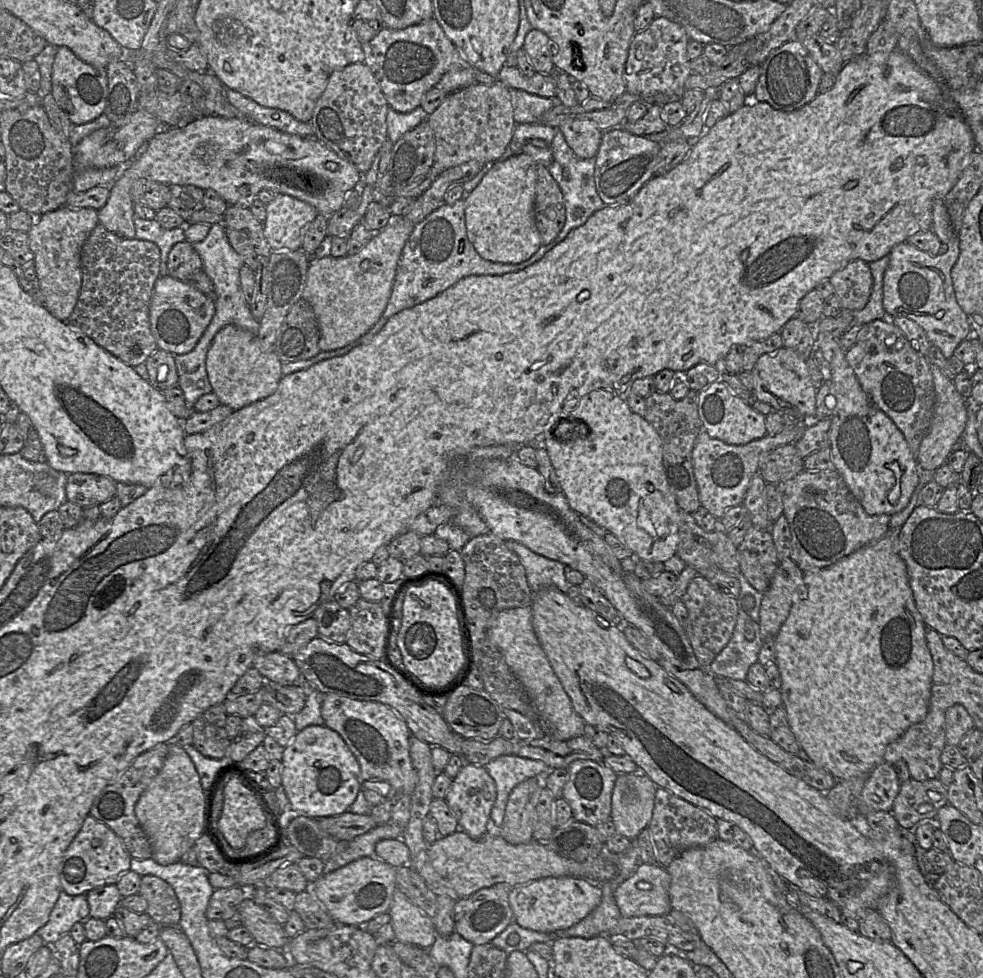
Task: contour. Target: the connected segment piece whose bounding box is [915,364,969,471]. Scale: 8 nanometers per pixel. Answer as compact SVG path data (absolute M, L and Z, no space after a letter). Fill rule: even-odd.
M931 364L933 376L935 403L930 426L924 435L915 458L920 470L936 470L944 465L953 451L953 446L960 440L967 422L967 402L956 389L952 380L945 376L941 370Z

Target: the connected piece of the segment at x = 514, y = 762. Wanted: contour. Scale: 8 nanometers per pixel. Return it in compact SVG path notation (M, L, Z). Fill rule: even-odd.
M516 755L499 756L484 768L497 788L496 801L490 814L490 820L495 828L500 828L502 825L508 797L513 788L529 778L538 777L542 773L551 773L553 770L542 761Z

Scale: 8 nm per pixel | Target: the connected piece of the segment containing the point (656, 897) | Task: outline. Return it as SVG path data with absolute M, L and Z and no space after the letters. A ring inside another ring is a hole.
M640 864L634 874L621 883L614 897L622 917L663 916L671 910L671 878L658 864Z

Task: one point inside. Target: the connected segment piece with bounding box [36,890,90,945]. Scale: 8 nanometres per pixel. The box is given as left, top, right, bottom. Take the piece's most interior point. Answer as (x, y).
(69, 909)

